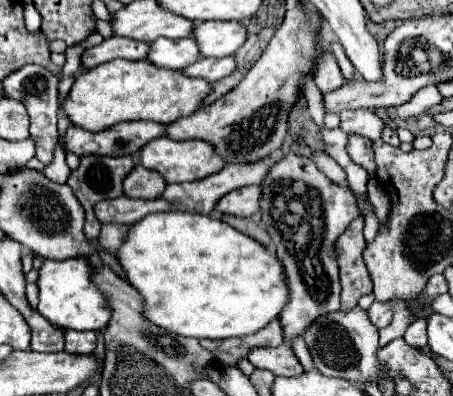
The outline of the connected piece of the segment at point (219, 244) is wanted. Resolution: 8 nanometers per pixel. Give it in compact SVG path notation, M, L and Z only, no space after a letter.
M179 210L149 214L129 228L115 256L125 270L127 282L141 294L143 316L155 326L179 336L215 340L255 334L265 324L269 324L269 320L281 314L289 298L283 280L283 266L275 254L215 216L189 214Z

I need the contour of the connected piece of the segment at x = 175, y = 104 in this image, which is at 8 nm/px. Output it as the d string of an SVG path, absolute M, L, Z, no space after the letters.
M111 60L79 74L65 102L61 104L61 110L71 124L81 126L89 132L101 132L125 120L153 120L171 124L181 116L189 116L191 112L201 108L201 102L209 94L209 90L209 82L201 78L181 76L179 70L155 68L147 60Z

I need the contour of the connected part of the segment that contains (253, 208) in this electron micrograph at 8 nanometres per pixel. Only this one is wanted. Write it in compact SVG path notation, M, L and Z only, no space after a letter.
M245 186L237 188L229 194L225 194L215 208L217 216L229 214L229 216L241 216L249 218L255 212L259 212L259 200L261 200L261 188L259 186Z

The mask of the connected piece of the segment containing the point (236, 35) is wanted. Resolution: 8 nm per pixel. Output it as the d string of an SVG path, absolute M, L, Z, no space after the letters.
M207 20L197 22L191 36L197 40L203 58L223 58L235 54L235 50L245 42L247 32L239 22Z

